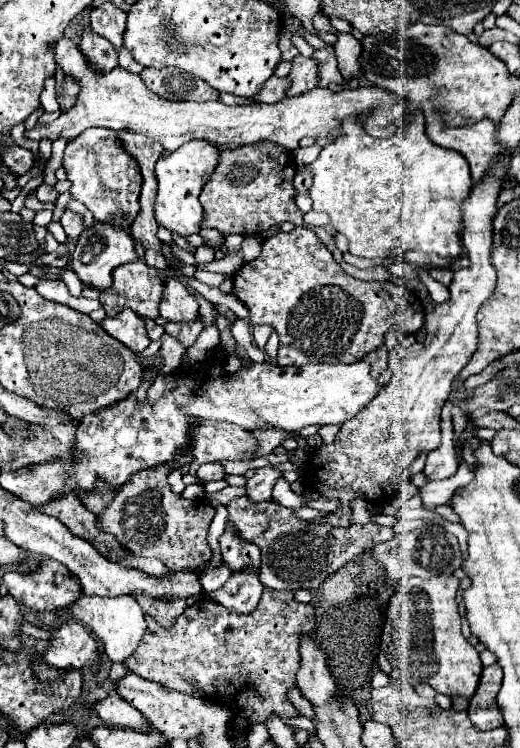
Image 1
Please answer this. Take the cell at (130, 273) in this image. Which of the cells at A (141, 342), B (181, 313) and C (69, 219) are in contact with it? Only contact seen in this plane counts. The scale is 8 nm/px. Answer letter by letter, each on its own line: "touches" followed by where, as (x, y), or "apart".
A: touches (124, 310)
B: touches (161, 296)
C: apart

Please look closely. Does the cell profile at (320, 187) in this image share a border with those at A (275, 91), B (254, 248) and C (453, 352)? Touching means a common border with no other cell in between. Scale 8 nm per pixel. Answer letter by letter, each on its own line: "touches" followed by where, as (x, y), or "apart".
A: apart
B: apart
C: touches (462, 219)

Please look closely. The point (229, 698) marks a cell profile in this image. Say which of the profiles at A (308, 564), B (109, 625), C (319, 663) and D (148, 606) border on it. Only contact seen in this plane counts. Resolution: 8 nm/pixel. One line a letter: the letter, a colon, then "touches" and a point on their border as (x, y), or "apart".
A: touches (278, 589)
B: touches (140, 639)
C: touches (299, 655)
D: touches (160, 625)

